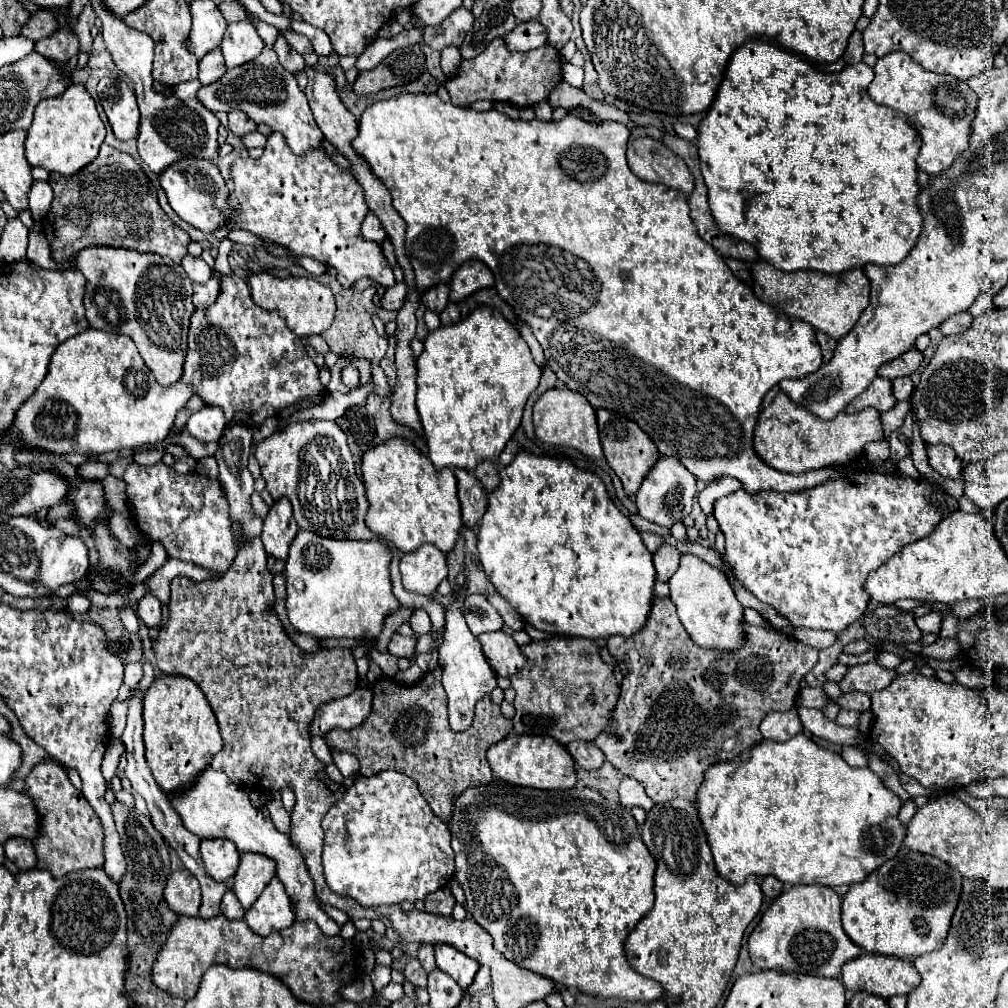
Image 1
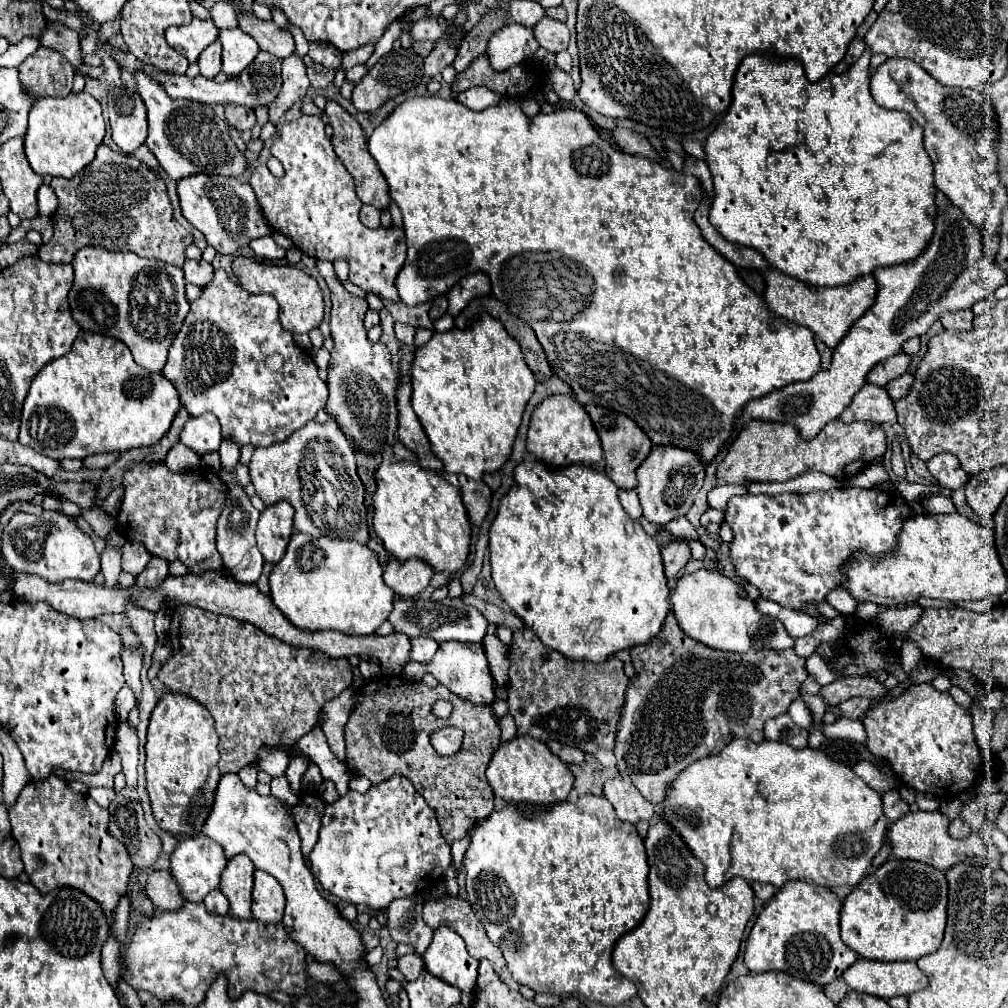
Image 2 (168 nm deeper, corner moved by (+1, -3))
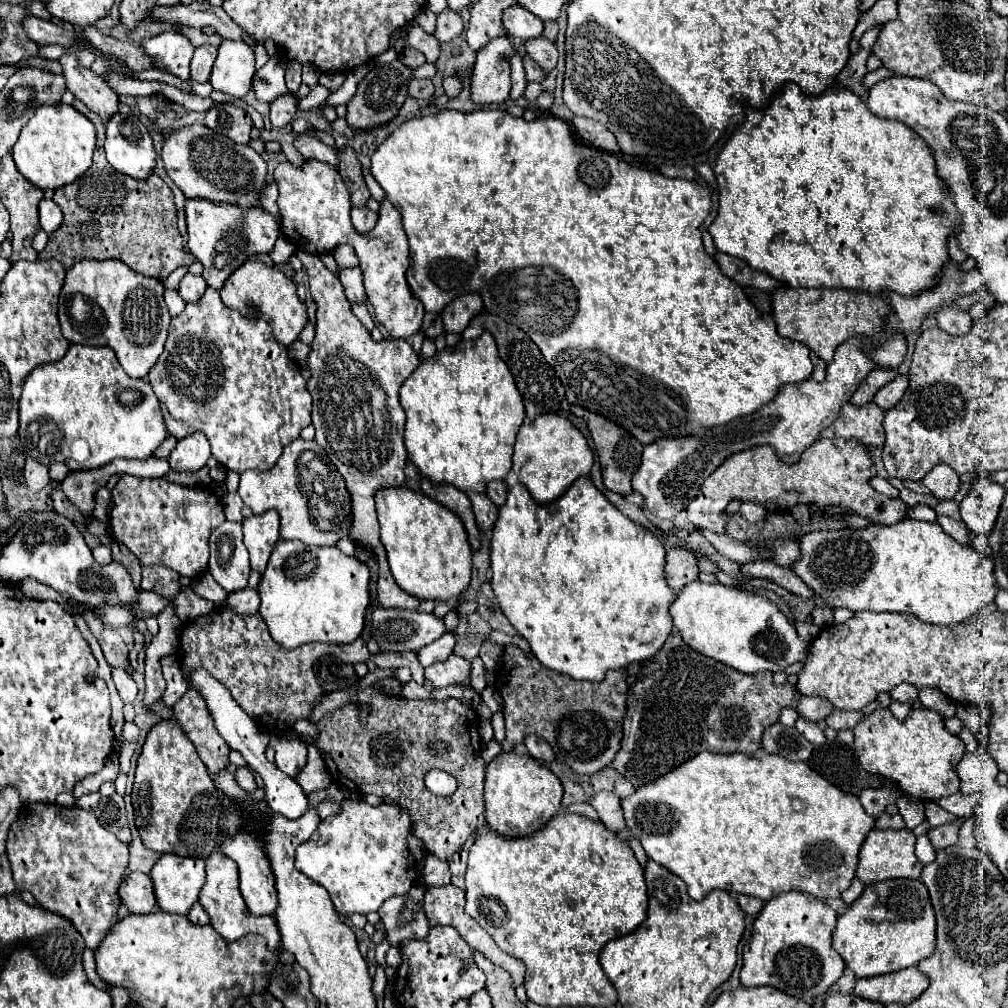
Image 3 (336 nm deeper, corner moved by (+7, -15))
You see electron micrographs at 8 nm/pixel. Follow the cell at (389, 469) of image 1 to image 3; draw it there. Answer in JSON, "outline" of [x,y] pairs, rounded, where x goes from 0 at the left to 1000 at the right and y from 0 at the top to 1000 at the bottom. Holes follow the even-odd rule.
{"outline":[[[401,482],[373,488],[377,538],[393,579],[417,595],[454,593],[466,577],[468,544],[458,516],[419,488]]]}

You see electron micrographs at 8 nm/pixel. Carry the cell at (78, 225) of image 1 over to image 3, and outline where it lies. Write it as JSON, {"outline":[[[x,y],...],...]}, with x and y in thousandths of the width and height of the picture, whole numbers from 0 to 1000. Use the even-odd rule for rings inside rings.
{"outline":[[[93,149],[93,161],[75,181],[54,188],[52,198],[63,210],[63,220],[48,232],[46,246],[38,252],[40,258],[58,258],[65,268],[81,256],[107,258],[115,256],[131,268],[165,278],[177,264],[188,264],[194,256],[183,248],[183,238],[175,226],[175,204],[169,187],[149,173],[145,179],[133,179],[121,171],[113,171],[103,149]]]}

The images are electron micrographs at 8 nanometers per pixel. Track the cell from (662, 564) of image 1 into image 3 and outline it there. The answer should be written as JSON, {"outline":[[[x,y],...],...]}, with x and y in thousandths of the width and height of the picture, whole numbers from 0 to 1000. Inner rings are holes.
{"outline":[[[663,544],[661,546],[661,577],[669,587],[675,587],[683,577],[692,573],[692,560],[683,544]]]}

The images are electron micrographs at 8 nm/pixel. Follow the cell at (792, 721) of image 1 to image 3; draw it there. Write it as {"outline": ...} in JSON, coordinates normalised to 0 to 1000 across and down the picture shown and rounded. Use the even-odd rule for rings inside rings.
{"outline":[[[768,718],[760,722],[756,730],[756,742],[764,748],[772,748],[784,756],[802,754],[806,748],[806,738],[790,724],[778,718]]]}

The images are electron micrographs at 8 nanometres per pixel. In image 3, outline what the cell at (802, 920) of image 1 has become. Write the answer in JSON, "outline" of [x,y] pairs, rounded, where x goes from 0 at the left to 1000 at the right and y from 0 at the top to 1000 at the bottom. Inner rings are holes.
{"outline":[[[792,883],[762,893],[748,915],[746,933],[738,946],[736,978],[768,978],[798,994],[806,994],[810,988],[821,984],[839,960],[823,937],[829,911],[829,905],[817,893]]]}

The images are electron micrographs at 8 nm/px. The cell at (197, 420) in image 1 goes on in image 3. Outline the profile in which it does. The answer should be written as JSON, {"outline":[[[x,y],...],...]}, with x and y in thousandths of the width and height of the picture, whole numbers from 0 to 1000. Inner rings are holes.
{"outline":[[[192,429],[175,440],[167,458],[169,458],[169,464],[177,468],[198,466],[204,462],[208,452],[210,448],[208,448],[208,438],[204,437],[204,431]]]}

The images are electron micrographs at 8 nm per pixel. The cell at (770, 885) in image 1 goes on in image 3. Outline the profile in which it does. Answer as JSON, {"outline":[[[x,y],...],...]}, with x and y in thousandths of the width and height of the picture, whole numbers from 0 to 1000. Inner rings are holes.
{"outline":[[[732,889],[732,897],[744,909],[750,909],[756,903],[756,899],[758,899],[758,895],[748,891],[748,889]]]}

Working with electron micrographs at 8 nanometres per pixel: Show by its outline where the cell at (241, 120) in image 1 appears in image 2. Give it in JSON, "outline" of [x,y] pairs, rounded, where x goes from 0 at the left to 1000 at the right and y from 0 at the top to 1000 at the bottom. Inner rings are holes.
{"outline":[[[224,103],[222,105],[222,115],[226,119],[228,125],[232,125],[234,129],[242,131],[248,129],[254,123],[254,115],[250,109],[246,109],[244,105],[236,105],[236,103]]]}

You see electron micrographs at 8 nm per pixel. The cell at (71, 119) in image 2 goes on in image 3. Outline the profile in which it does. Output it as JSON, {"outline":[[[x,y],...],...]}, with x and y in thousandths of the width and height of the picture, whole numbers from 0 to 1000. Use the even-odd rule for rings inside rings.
{"outline":[[[69,103],[42,105],[22,127],[18,141],[12,147],[18,171],[38,185],[40,188],[56,188],[77,175],[81,175],[91,165],[91,151],[95,147],[95,127],[89,117],[79,113]]]}

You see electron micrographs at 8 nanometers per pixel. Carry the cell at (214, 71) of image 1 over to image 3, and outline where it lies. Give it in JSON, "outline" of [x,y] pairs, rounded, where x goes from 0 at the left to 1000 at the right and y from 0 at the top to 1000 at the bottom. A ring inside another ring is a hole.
{"outline":[[[198,46],[190,58],[190,79],[206,81],[214,60],[214,46]]]}

